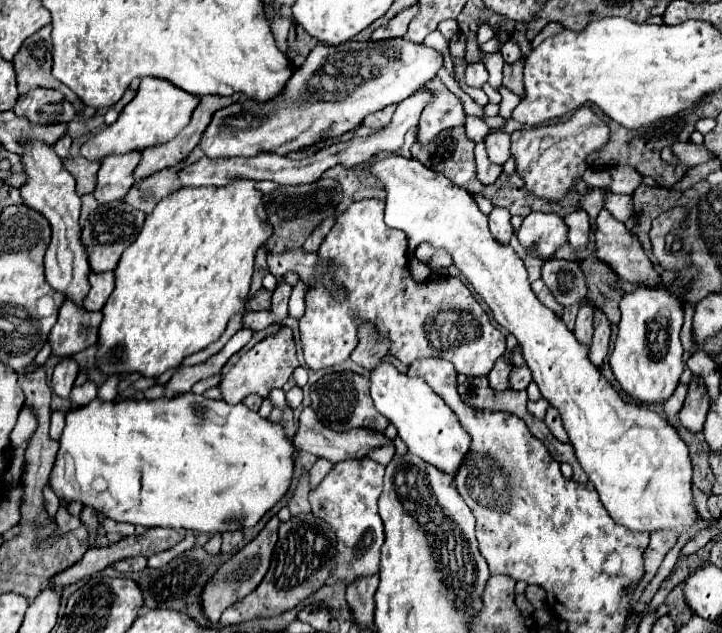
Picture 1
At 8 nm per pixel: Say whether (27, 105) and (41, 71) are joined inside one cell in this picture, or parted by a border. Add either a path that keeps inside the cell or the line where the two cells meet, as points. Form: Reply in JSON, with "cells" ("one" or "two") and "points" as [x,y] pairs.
{"cells":"two","points":[[20,96],[26,95],[31,92],[31,89],[36,88],[56,89],[63,94],[66,100],[70,100],[76,109],[76,113]]}

